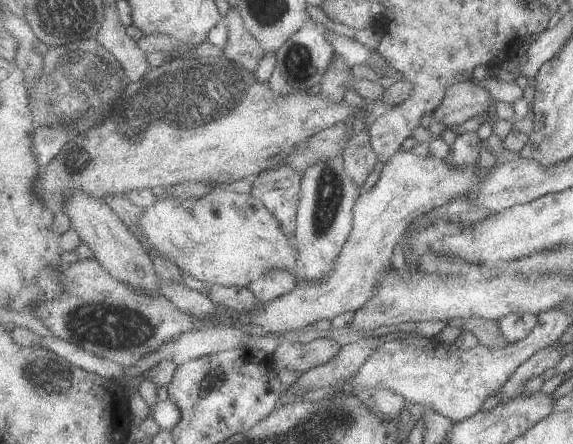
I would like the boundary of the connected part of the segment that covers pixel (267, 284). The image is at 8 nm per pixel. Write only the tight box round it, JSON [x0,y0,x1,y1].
[249,268,298,304]

